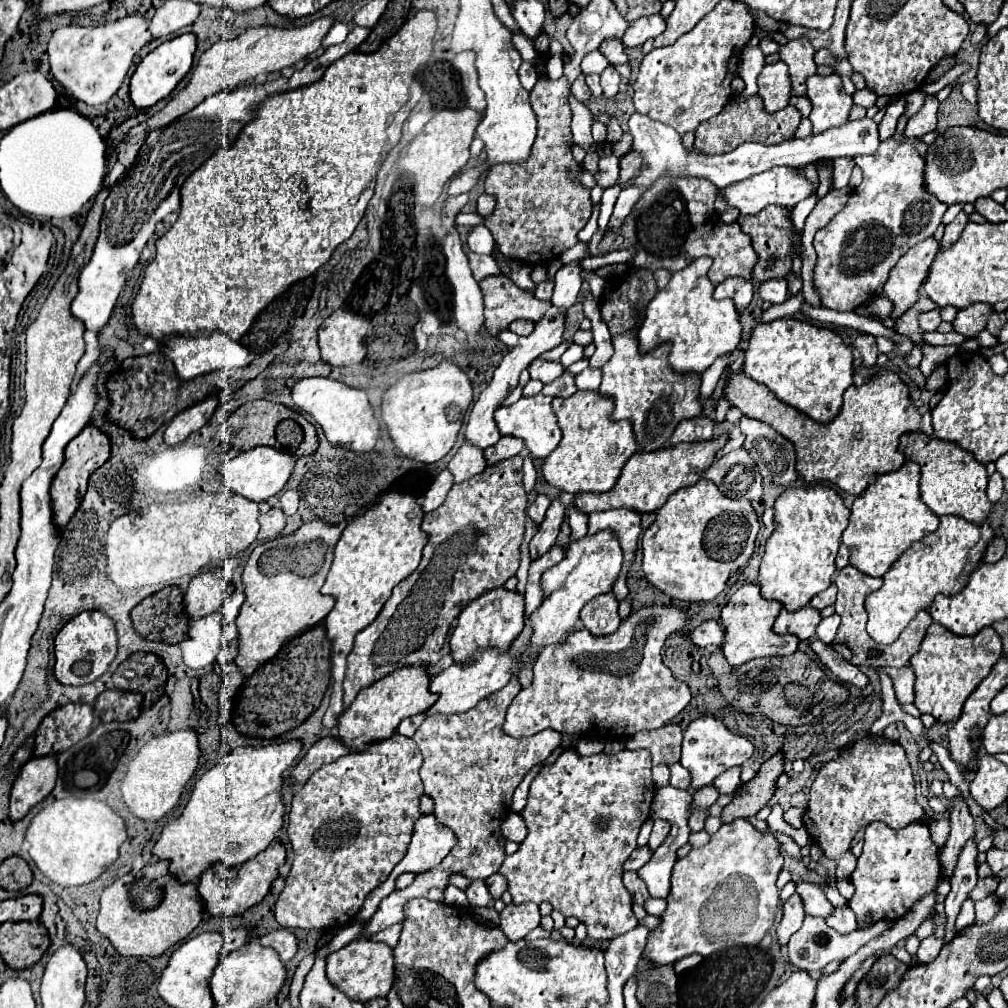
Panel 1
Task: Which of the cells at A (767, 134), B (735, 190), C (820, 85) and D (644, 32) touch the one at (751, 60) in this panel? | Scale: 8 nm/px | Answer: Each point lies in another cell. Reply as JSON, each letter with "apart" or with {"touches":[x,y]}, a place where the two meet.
{"A":{"touches":[745,97]},"B":"apart","C":"apart","D":"apart"}

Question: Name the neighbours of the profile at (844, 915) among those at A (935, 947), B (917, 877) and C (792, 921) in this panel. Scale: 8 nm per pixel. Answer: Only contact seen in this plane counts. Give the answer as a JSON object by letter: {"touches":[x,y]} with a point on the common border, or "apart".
{"A":"apart","B":{"touches":[854,913]},"C":"apart"}

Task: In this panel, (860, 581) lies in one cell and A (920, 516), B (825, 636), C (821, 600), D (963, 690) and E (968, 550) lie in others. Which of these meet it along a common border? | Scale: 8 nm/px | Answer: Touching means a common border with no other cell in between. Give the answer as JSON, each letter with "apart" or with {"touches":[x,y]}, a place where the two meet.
{"A":{"touches":[864,572]},"B":{"touches":[838,626]},"C":{"touches":[836,592]},"D":{"touches":[920,643]},"E":{"touches":[867,619]}}

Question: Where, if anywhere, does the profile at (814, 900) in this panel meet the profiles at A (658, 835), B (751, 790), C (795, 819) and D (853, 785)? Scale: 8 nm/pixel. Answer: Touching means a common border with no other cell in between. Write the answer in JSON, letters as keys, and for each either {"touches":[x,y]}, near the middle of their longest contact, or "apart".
{"A":"apart","B":"apart","C":"apart","D":"apart"}

